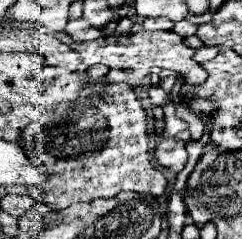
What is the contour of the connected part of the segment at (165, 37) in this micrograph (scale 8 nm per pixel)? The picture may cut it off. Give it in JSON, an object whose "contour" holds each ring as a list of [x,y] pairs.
{"contour":[[[141,31],[137,35],[103,35],[97,41],[77,45],[77,53],[85,57],[85,65],[103,63],[111,69],[138,71],[142,79],[149,75],[151,67],[169,69],[183,77],[191,85],[201,85],[207,79],[207,71],[193,59],[195,49],[185,45],[185,39],[175,31]]]}

